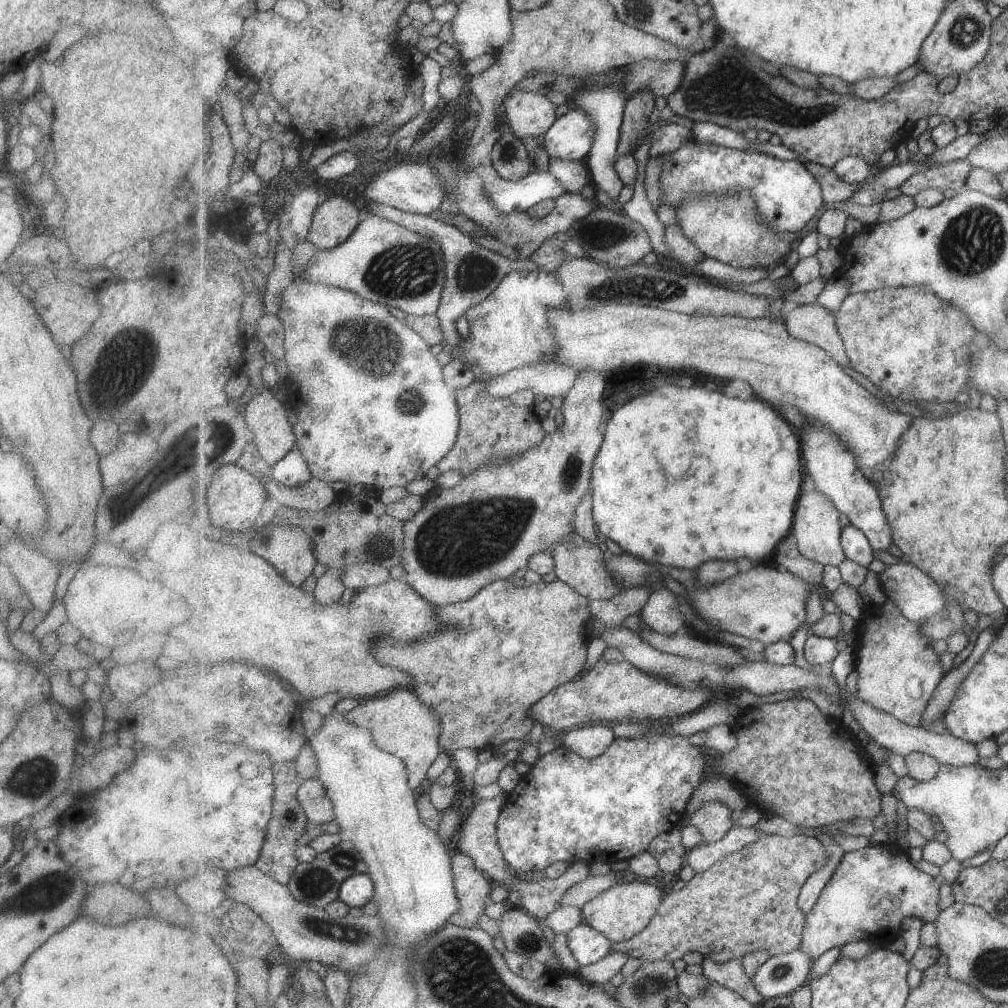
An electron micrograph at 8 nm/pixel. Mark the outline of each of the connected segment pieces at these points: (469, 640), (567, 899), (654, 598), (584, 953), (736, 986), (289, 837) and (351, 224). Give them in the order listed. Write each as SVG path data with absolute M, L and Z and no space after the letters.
M559 578L551 583L539 581L521 588L501 579L488 584L469 600L438 605L436 617L440 619L440 631L436 635L404 643L377 639L370 652L382 665L407 670L412 677L410 687L425 696L425 704L433 704L434 711L437 704L444 728L440 745L445 752L452 754L465 748L481 752L507 740L524 740L536 723L528 718L533 706L585 668L587 644L591 641L586 625L592 616L590 599Z
M614 872L608 875L593 877L588 876L584 881L575 884L565 892L561 897L561 907L577 907L582 909L587 903L590 903L599 894L605 892L608 888L617 884L619 875Z
M656 589L641 612L653 630L664 635L674 635L687 628L678 596L671 589Z
M585 921L569 931L567 936L574 957L581 967L596 963L613 953L615 942Z
M705 958L701 966L703 968L703 974L711 981L717 981L733 989L753 1004L759 1004L761 1000L765 999L757 990L755 984L753 984L752 978L744 969L741 959L735 959L728 963L718 963Z
M295 760L277 763L277 766L273 766L273 770L277 772L277 782L274 784L276 794L274 795L273 818L268 824L266 843L261 851L260 859L255 865L260 871L268 874L277 882L288 885L296 866L300 863L296 855L298 849L297 840L299 840L300 836L303 836L308 825L311 824L301 801L298 799L298 791L306 780L297 776Z
M339 196L329 197L315 211L308 240L319 250L335 248L357 230L363 217L353 202Z

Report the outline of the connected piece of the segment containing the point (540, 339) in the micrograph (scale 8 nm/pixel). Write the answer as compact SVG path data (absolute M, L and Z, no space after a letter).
M515 271L509 273L483 302L472 306L465 312L469 324L469 334L452 348L451 357L454 357L454 360L459 359L458 357L464 353L467 366L470 368L478 366L495 377L521 367L539 363L555 363L558 340L550 323L550 311L552 309L573 310L568 308L569 299L570 296L564 282L555 272Z

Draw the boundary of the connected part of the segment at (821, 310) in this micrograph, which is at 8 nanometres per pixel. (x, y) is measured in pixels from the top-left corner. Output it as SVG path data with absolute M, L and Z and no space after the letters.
M809 303L783 313L782 317L794 337L824 348L842 367L853 368L835 313L819 303Z

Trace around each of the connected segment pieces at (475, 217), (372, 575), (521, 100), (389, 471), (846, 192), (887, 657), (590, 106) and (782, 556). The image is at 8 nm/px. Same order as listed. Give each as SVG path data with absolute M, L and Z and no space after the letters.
M444 156L430 158L431 164L442 174L444 183L446 184L446 198L447 201L454 201L458 207L459 212L476 222L485 233L496 237L497 240L504 242L506 245L519 248L527 242L533 242L536 245L540 245L552 239L555 234L559 232L568 232L568 230L578 222L581 222L584 218L587 218L593 209L597 205L595 202L586 200L577 193L565 193L556 200L556 209L546 217L539 217L536 219L531 216L527 211L519 211L514 213L502 213L498 206L490 201L488 194L486 193L485 178L480 175L479 170L472 170L459 175L459 165L454 163L451 159L445 159Z
M357 563L344 567L343 584L353 592L383 584L391 579L391 572L384 566L376 564Z
M518 89L502 105L508 130L520 139L545 134L558 119L556 107L548 95Z
M294 279L283 291L277 315L282 318L286 328L285 360L288 365L288 375L284 383L287 386L287 393L295 394L295 402L298 404L297 422L294 425L296 446L309 463L315 478L328 483L345 482L347 485L373 486L382 491L393 487L404 487L415 478L423 478L453 448L460 431L458 391L447 384L444 366L441 366L441 362L437 360L437 355L431 352L431 345L425 337L421 336L419 331L413 330L405 319L398 317L390 307L375 304L356 292L335 285Z
M805 161L803 166L817 178L817 182L823 188L823 202L845 202L854 193L867 184L867 181L859 183L847 183L841 180L833 170L827 166L813 164L813 162Z
M889 599L885 604L869 603L863 618L863 638L858 651L856 672L858 673L857 694L861 700L868 702L871 706L893 715L897 720L919 727L924 718L924 712L928 707L939 683L944 679L947 672L943 672L939 654L931 646L931 638L921 634L921 624L909 620L904 612Z
M618 85L605 87L604 89L589 90L582 88L579 94L574 98L576 107L586 110L596 126L594 143L587 156L586 162L592 174L592 185L595 189L601 189L608 194L610 205L616 202L624 182L616 171L616 162L618 161L618 144L620 141L620 130L624 121L624 112L626 109L626 93L620 90Z
M791 532L779 544L777 549L777 562L797 576L811 578L808 582L818 587L823 582L823 565L807 558L801 551L798 538Z

